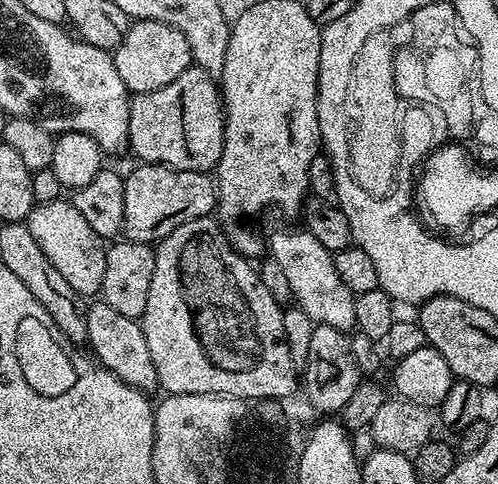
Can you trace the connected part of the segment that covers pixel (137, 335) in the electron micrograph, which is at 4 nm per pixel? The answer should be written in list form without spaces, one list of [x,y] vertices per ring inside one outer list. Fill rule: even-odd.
[[[101,300],[95,301],[86,312],[88,320],[88,346],[94,349],[93,357],[101,362],[124,384],[143,392],[159,389],[156,364],[152,364],[152,352],[148,352],[148,340],[144,340],[141,321],[123,316],[116,308],[108,308]]]

